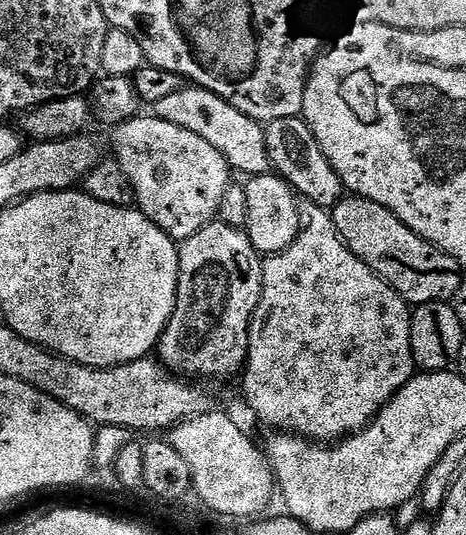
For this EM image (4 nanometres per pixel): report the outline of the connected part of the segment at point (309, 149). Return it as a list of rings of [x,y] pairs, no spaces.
[[[304,118],[273,120],[266,123],[265,129],[274,173],[284,178],[300,199],[308,198],[306,201],[313,206],[334,208],[345,197],[341,176],[337,176],[333,164],[329,164],[321,144],[317,144],[317,136]]]

